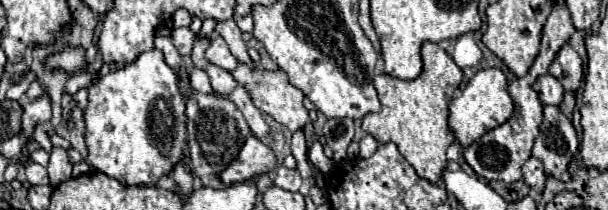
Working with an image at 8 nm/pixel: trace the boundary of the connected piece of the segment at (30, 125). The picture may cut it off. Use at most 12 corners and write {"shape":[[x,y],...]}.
{"shape":[[48,92],[24,106],[22,132],[32,136],[36,124],[52,118]]}

